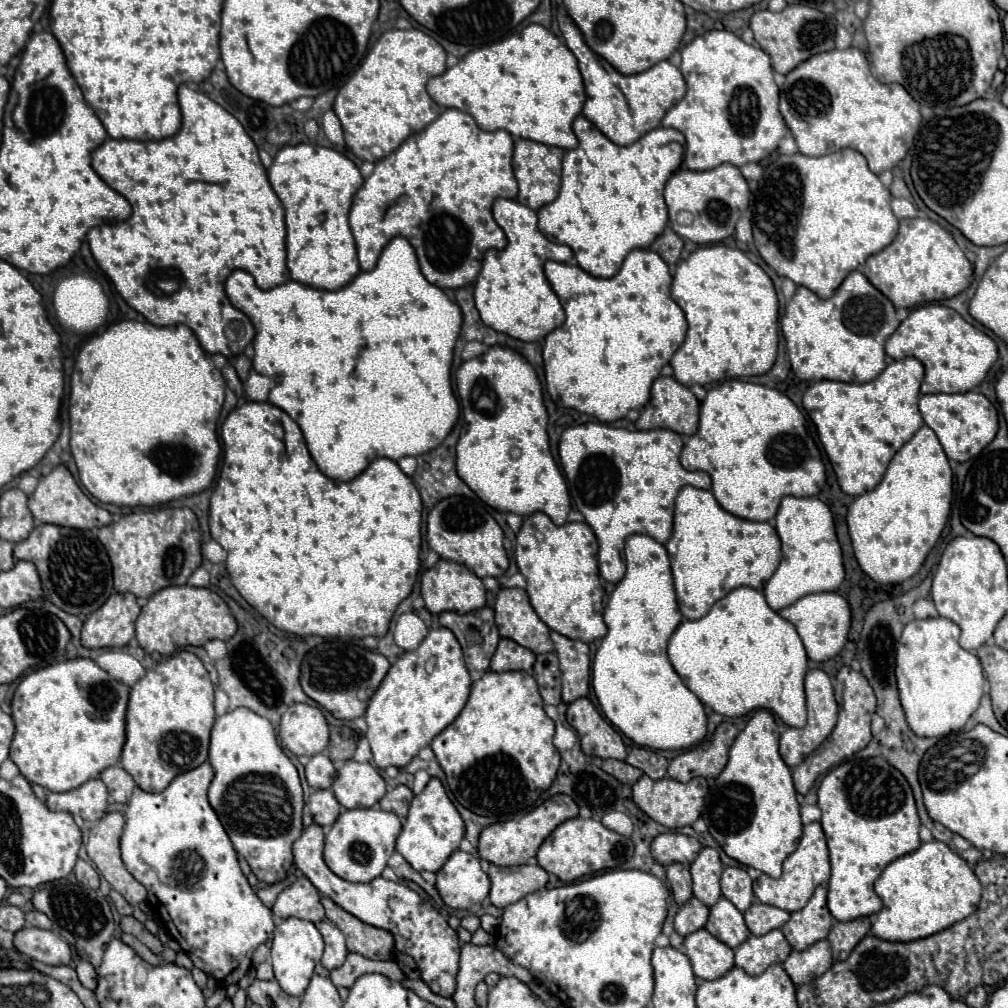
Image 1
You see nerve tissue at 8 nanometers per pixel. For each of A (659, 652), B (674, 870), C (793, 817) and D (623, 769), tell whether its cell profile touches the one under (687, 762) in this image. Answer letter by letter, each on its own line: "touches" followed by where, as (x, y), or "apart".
A: touches (696, 744)
B: apart
C: touches (728, 754)
D: apart

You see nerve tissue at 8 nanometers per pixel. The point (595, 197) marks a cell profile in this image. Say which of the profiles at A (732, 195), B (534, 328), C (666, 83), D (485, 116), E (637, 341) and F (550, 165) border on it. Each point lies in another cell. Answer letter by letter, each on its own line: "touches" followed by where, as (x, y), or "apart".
A: touches (663, 195)
B: touches (552, 240)
C: touches (609, 138)
D: touches (574, 134)
E: touches (615, 273)
F: touches (560, 183)

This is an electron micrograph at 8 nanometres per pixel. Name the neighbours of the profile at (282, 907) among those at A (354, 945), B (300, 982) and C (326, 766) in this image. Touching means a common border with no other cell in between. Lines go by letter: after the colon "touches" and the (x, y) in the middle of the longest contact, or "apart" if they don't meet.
A: touches (323, 907)
B: touches (300, 918)
C: apart

